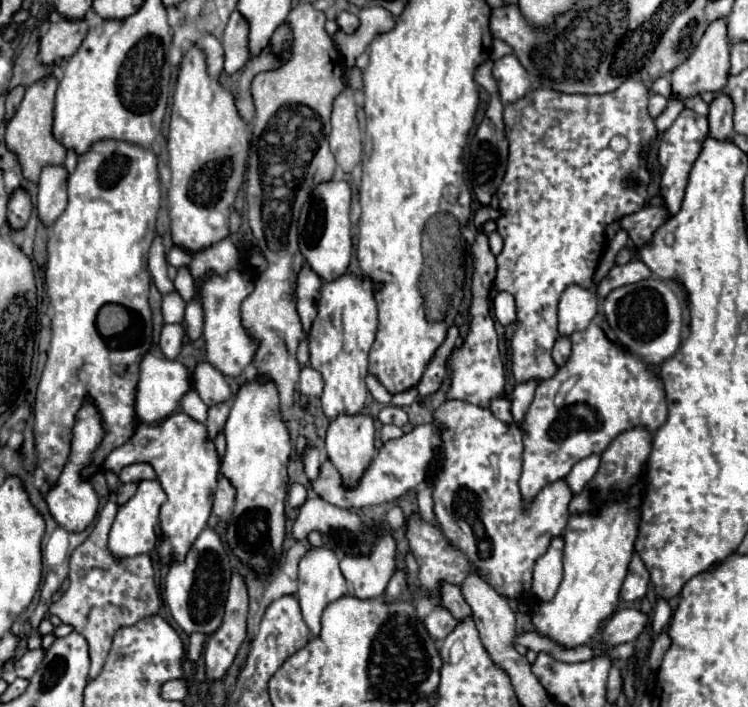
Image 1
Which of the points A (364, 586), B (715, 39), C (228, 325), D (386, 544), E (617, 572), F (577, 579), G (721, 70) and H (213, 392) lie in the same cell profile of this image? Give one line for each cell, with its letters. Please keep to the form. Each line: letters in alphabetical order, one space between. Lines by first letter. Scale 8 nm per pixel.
A D
B G
C
E F
H

